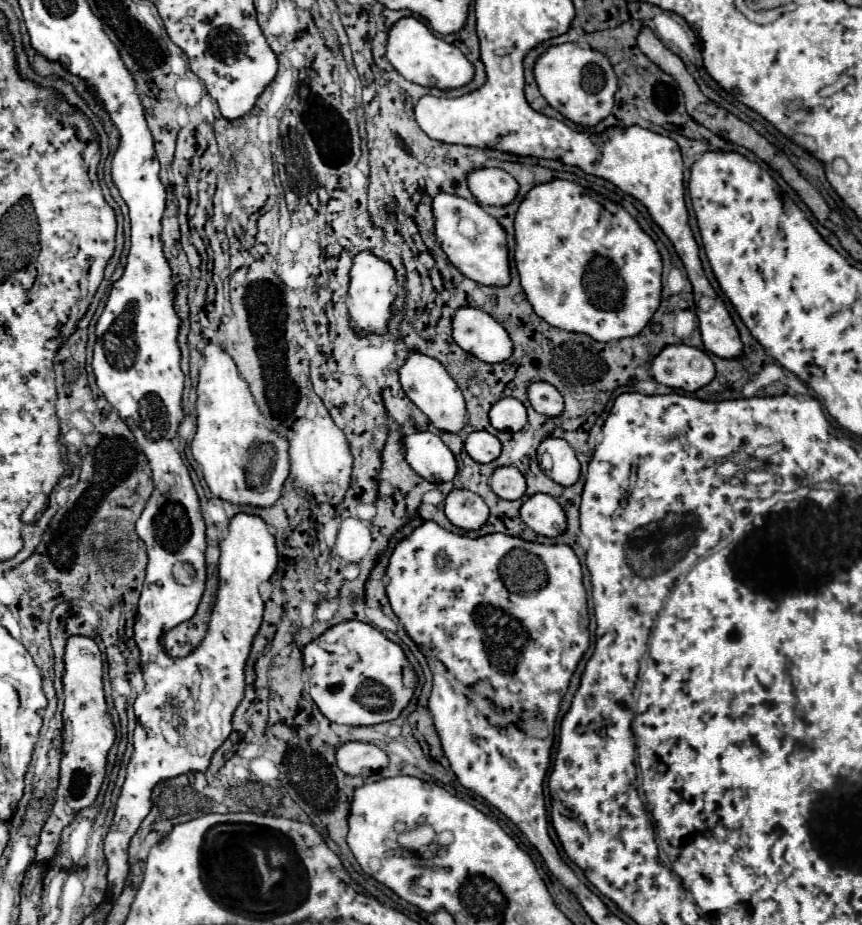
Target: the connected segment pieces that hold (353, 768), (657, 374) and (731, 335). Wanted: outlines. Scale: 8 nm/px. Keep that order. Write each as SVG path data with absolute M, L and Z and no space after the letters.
M342 742L336 748L336 764L344 774L370 776L388 766L388 756L376 744Z
M668 344L652 360L650 372L656 382L686 392L696 392L714 378L710 356L688 344Z
M708 310L696 316L706 350L720 358L736 358L742 354L742 342L728 310Z

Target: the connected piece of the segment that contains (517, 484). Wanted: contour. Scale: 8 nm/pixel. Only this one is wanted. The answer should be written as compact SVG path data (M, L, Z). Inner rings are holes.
M500 466L490 478L490 488L504 500L518 500L526 492L526 480L514 466Z

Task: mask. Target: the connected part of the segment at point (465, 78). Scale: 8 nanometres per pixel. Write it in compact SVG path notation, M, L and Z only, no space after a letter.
M414 16L400 18L390 26L386 58L402 78L428 88L460 88L474 76L474 66L468 58L454 44L434 36L428 26Z

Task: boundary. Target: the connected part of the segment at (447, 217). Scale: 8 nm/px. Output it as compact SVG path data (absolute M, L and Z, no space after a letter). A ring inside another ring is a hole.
M440 192L432 202L434 234L448 260L470 280L484 286L506 286L510 282L508 248L504 228L488 216L478 202Z

